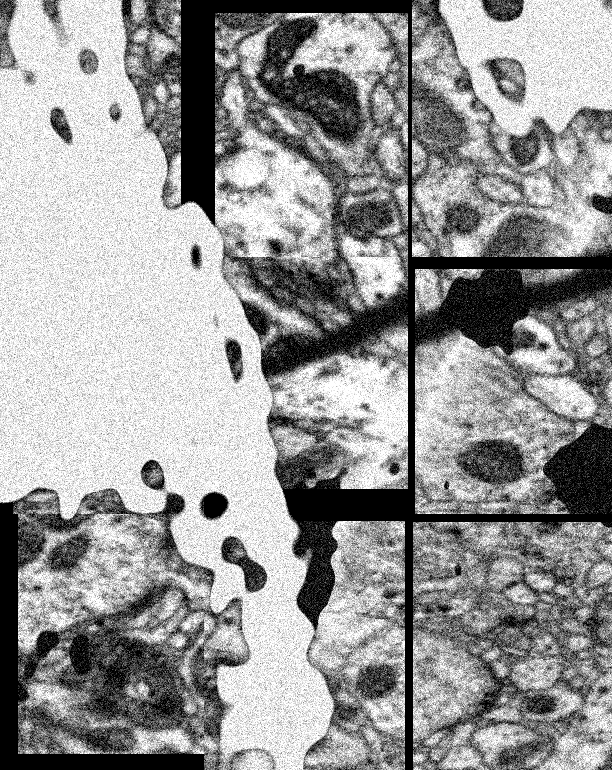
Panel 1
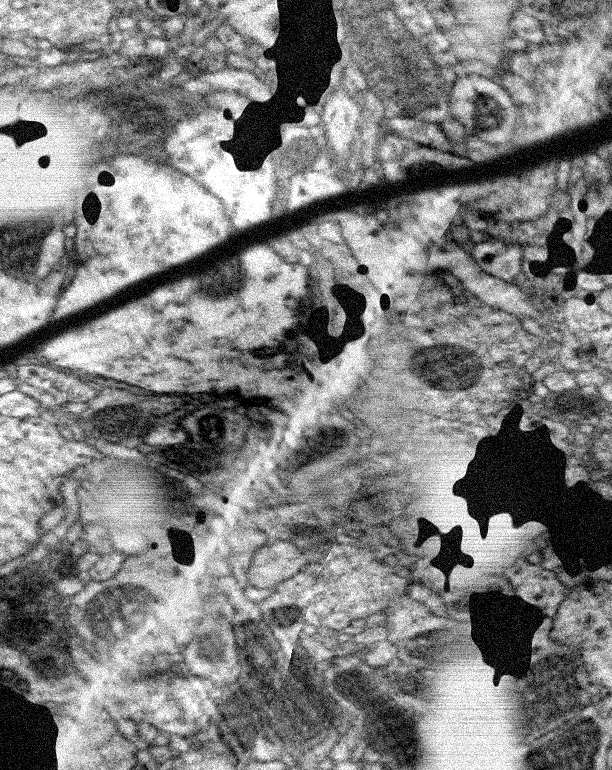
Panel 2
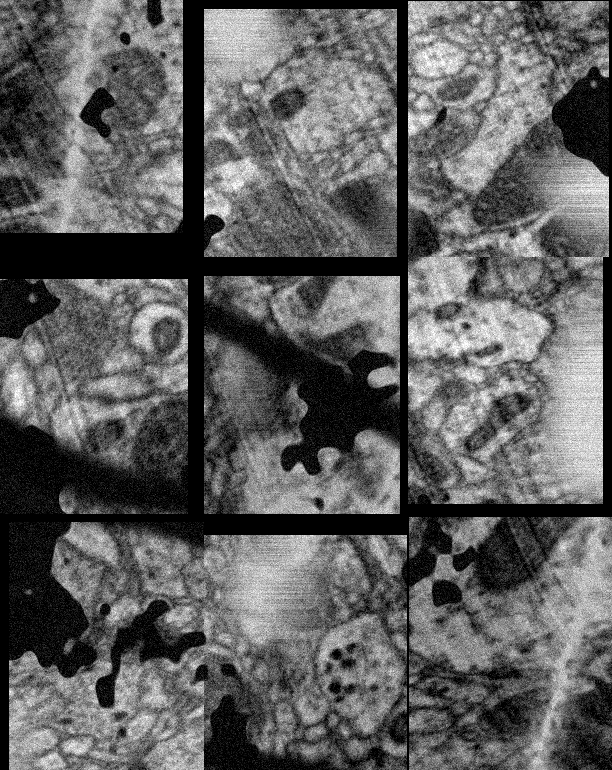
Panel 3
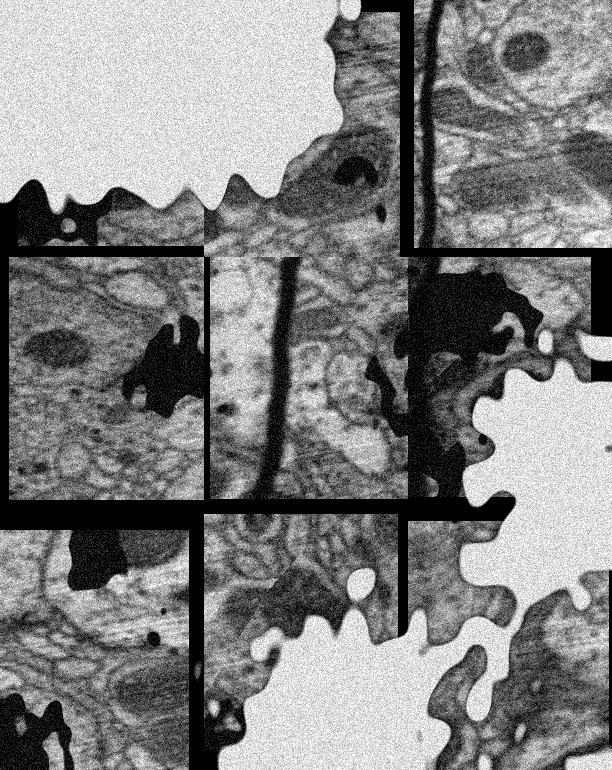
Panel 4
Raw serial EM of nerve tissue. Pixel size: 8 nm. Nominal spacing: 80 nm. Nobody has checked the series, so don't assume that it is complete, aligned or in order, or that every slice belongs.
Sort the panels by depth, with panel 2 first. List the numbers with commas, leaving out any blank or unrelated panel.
2, 3, 1, 4

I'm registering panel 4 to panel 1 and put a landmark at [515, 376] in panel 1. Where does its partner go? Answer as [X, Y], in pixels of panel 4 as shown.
[80, 272]

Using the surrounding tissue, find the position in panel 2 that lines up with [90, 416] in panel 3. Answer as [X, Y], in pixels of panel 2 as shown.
[410, 148]

